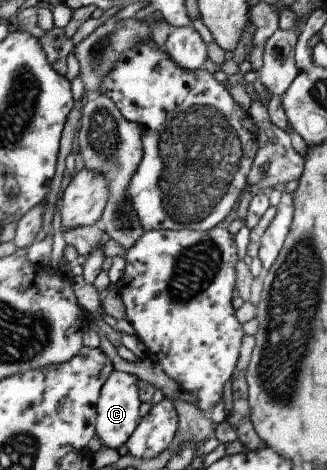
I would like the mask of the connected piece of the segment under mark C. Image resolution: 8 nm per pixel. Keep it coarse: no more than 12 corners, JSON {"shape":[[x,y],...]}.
{"shape":[[113,370],[95,406],[101,446],[116,450],[141,417],[137,380]]}

